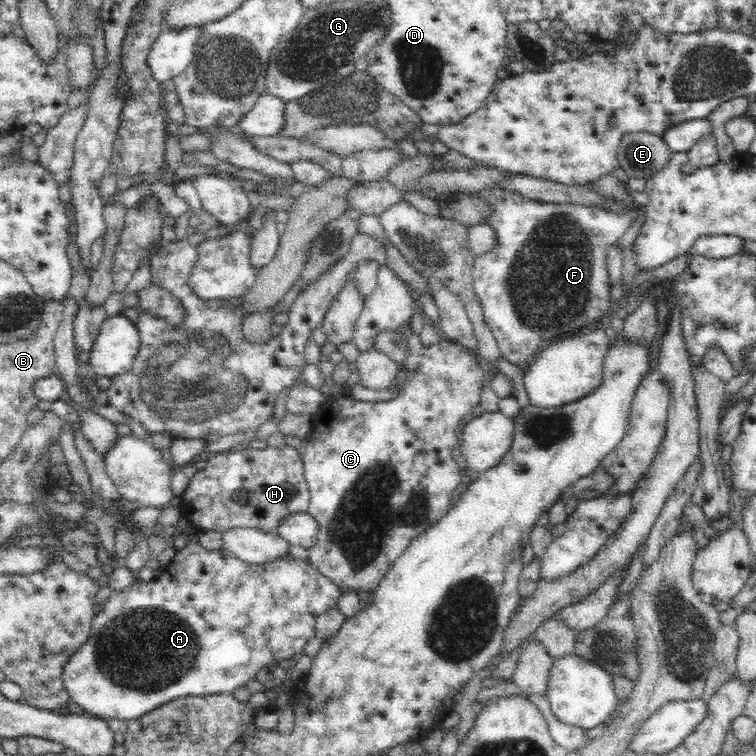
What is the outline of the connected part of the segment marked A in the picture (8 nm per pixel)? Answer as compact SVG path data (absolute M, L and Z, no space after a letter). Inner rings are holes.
M197 532L190 535L189 542L176 552L170 562L155 573L148 581L137 579L134 584L122 590L114 590L105 600L102 606L98 606L94 620L91 624L91 636L84 645L64 664L62 670L62 683L64 689L82 712L104 719L120 719L123 721L138 720L148 712L170 703L170 700L184 696L205 696L225 693L234 693L240 686L248 686L250 680L256 679L262 668L280 661L295 659L304 655L304 649L310 639L316 636L317 616L326 612L332 604L337 604L340 598L340 589L326 576L320 574L310 562L304 561L290 554L271 560L270 562L257 565L249 565L236 558L226 548L219 550L207 550L200 545Z

